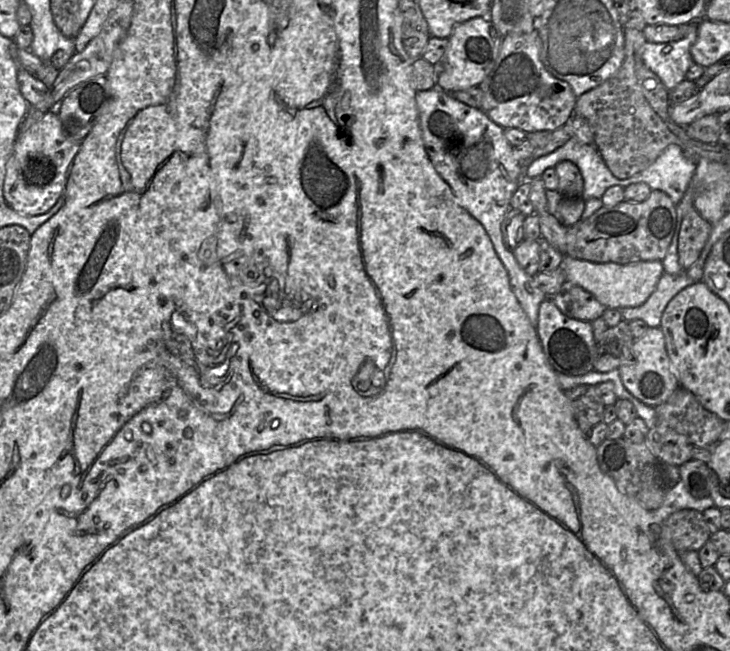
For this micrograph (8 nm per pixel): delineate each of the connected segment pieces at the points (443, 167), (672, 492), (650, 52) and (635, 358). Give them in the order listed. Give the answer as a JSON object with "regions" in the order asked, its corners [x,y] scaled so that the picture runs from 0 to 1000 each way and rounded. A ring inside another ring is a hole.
{"regions":[[[[603,135],[570,140],[577,207],[584,233],[600,264],[615,283],[629,313],[653,336],[670,361],[675,379],[695,413],[699,439],[727,498],[734,504],[740,467],[751,456],[711,407],[703,386],[693,376],[686,353],[688,341],[700,318],[700,304],[715,280],[715,247],[705,243],[703,224],[693,215],[692,198],[677,189],[659,167],[641,163]]],[[[930,737],[914,750],[908,773],[893,788],[901,802],[908,802],[919,790],[933,782],[949,782],[962,788],[978,777],[978,770],[973,762],[959,767],[949,763],[936,740]]],[[[944,35],[944,51],[929,63],[885,65],[879,71],[879,91],[884,100],[905,121],[916,140],[940,121],[940,112],[951,97],[945,75],[955,58],[955,35]],[[914,71],[921,77],[911,83],[908,75]]],[[[889,502],[877,519],[868,522],[862,553],[855,555],[847,568],[856,596],[874,614],[896,627],[911,619],[932,593],[904,502]]]]}

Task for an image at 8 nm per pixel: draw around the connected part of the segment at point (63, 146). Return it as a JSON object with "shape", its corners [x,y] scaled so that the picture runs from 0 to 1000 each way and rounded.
{"shape":[[[68,169],[36,201],[27,201],[21,215],[16,237],[8,252],[5,306],[30,330],[49,332],[67,324],[88,296],[96,266],[112,220],[88,204],[77,169]]]}

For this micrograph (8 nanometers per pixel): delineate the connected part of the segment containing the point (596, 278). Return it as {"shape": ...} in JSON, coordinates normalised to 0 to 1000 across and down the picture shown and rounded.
{"shape":[[[773,392],[766,410],[773,415],[778,435],[800,442],[829,472],[842,475],[879,469],[897,445],[910,419],[904,399],[873,401],[860,406],[815,404]]]}

